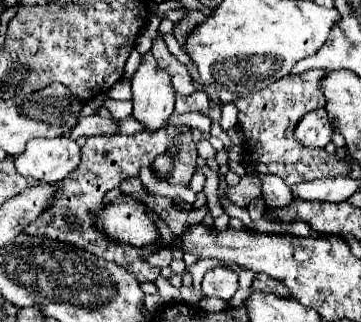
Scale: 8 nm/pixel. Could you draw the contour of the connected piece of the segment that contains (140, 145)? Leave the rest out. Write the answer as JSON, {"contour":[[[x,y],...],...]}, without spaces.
{"contour":[[[172,125],[166,129],[160,129],[156,133],[148,133],[148,131],[140,131],[134,133],[130,137],[126,135],[106,135],[106,137],[88,137],[86,145],[82,147],[82,161],[78,165],[78,169],[74,173],[70,173],[62,183],[58,183],[58,199],[54,201],[54,205],[44,211],[34,223],[30,223],[26,227],[26,235],[38,235],[38,237],[50,237],[50,239],[58,239],[62,243],[70,243],[74,247],[82,247],[84,251],[90,251],[106,261],[114,261],[122,267],[126,267],[130,273],[136,275],[136,279],[140,283],[144,281],[156,281],[160,269],[148,265],[144,261],[146,255],[150,255],[152,251],[144,251],[138,247],[130,247],[130,245],[118,245],[110,239],[106,239],[106,235],[102,235],[96,227],[94,227],[94,211],[98,211],[98,207],[104,207],[104,193],[118,187],[122,179],[128,177],[136,177],[140,167],[150,167],[154,157],[164,153],[170,145],[176,133],[182,131],[182,137],[178,139],[180,143],[180,153],[178,153],[178,161],[174,165],[174,173],[170,175],[170,183],[176,185],[188,185],[190,177],[196,171],[196,147],[192,143],[192,131],[186,125]]]}

